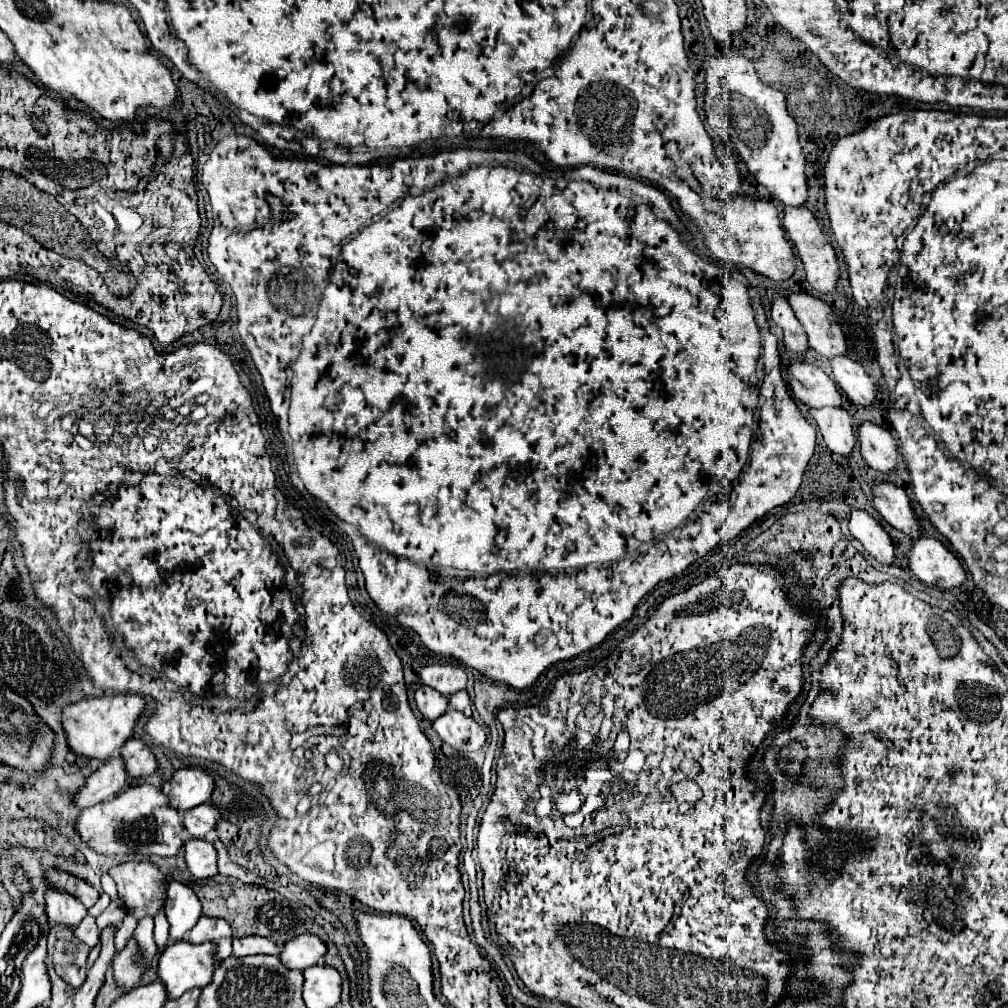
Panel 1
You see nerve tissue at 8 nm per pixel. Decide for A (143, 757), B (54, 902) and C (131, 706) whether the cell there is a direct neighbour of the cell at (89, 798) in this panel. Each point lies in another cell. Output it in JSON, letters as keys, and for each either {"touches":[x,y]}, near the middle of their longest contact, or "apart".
{"A":{"touches":[124,766]},"B":"apart","C":{"touches":[109,758]}}

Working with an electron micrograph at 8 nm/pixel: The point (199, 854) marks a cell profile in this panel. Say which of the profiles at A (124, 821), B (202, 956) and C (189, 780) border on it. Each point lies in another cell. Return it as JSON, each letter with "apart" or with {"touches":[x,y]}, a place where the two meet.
{"A":{"touches":[183,844]},"B":"apart","C":"apart"}

